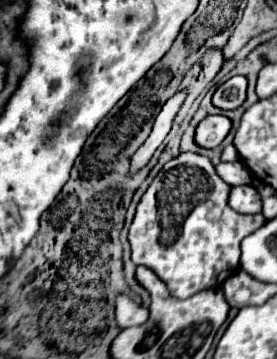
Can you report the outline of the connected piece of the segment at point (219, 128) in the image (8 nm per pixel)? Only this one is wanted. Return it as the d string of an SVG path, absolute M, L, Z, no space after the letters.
M209 115L205 117L195 133L195 141L201 147L217 147L231 131L231 119L225 115Z

